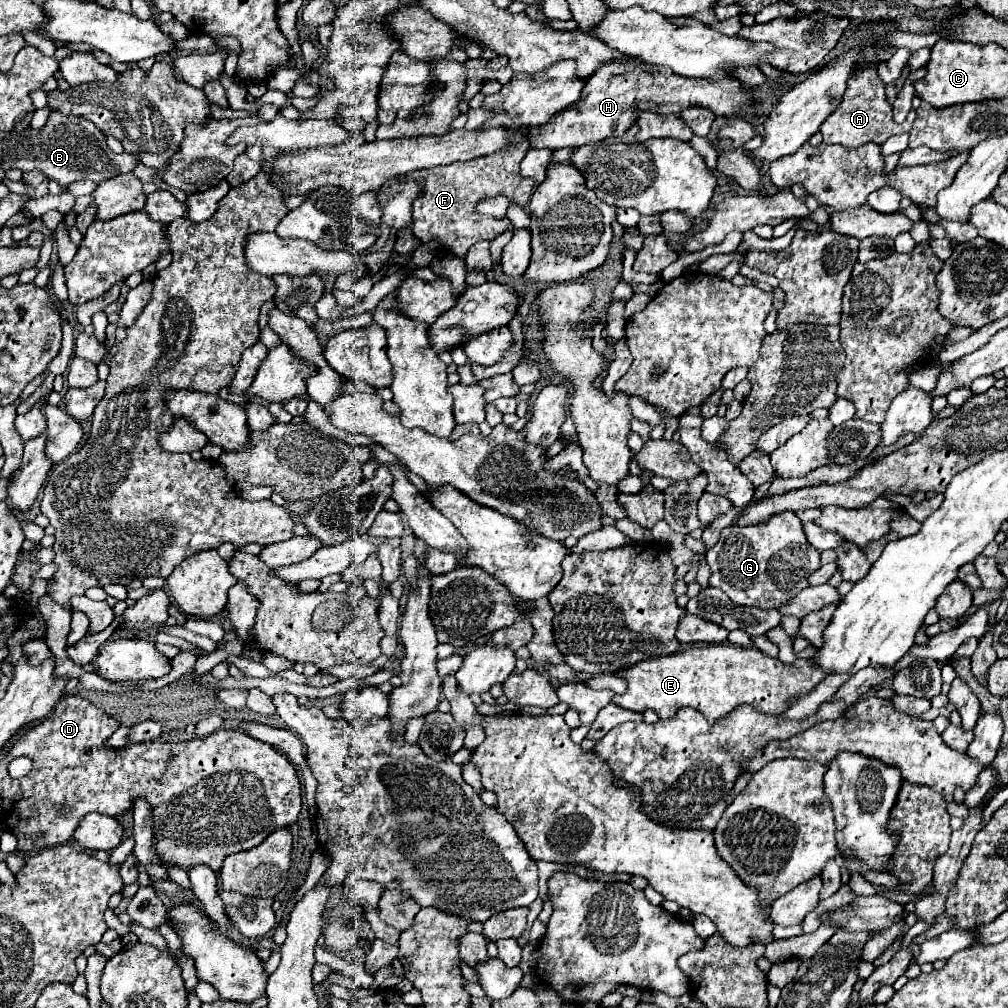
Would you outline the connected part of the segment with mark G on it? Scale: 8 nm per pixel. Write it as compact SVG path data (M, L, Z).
M795 512L775 514L765 524L723 528L719 542L707 552L707 564L711 568L711 578L709 578L711 586L721 588L737 604L757 606L757 608L777 608L777 606L789 604L793 596L797 596L803 588L809 586L807 578L821 566L819 552L813 550L813 546L809 546L801 530L801 520L797 518Z

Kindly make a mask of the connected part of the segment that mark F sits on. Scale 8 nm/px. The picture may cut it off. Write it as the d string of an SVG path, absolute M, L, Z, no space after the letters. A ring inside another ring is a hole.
M521 142L499 150L497 154L475 158L467 162L453 162L447 166L435 166L429 170L415 170L407 174L409 180L423 182L423 196L413 204L413 236L421 242L439 240L445 252L465 256L467 250L479 240L493 240L509 228L509 220L493 220L475 212L475 204L485 196L505 194L515 204L525 204L533 192L535 182L521 178L519 162L529 150L529 142Z

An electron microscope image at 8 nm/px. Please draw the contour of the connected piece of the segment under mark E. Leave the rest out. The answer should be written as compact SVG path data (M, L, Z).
M709 644L701 648L691 646L669 656L647 658L619 670L615 676L627 682L625 694L615 694L611 698L611 702L621 708L635 712L645 712L645 708L651 708L659 718L671 718L681 706L691 706L705 714L709 722L723 718L739 704L749 704L761 714L779 716L791 696L809 692L823 678L821 670L817 670L817 666L809 660L783 664L757 648L739 648L729 644Z

